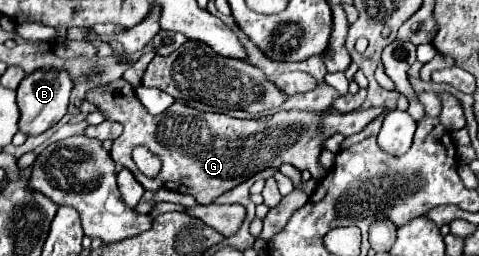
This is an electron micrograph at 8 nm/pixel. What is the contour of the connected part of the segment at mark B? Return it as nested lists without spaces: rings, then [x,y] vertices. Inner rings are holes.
[[[35,71],[27,75],[17,87],[17,105],[21,113],[19,131],[23,131],[25,135],[39,135],[57,125],[61,117],[67,113],[71,87],[73,83],[65,71]]]

